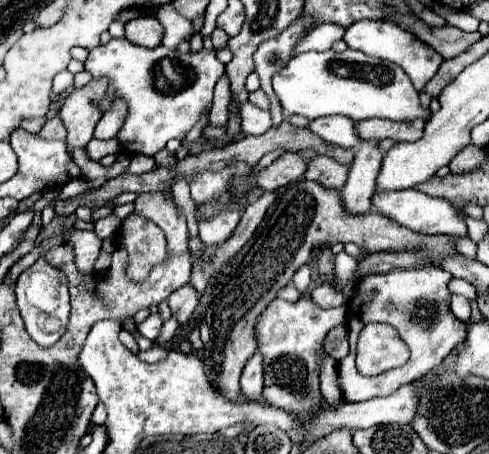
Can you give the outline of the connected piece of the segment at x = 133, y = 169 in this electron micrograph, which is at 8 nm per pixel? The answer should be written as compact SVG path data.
M134 156L130 160L130 166L128 166L128 172L130 174L142 174L142 172L150 172L156 168L156 162L154 158L146 158L146 156Z

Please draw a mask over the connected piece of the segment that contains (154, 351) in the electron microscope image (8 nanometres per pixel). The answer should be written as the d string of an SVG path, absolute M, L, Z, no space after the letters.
M156 346L156 348L150 348L150 350L146 350L146 352L140 352L138 358L144 360L144 362L160 362L162 358L166 358L166 354L168 354L168 352L166 352L164 348L158 348L158 346Z

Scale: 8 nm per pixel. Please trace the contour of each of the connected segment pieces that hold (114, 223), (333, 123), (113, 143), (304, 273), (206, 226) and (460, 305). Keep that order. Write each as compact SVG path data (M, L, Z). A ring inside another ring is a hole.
M106 216L106 218L98 220L94 226L96 226L94 232L98 232L98 236L104 240L104 238L112 238L112 236L118 232L120 222L118 222L114 216Z
M326 116L326 118L316 118L308 124L308 130L316 136L320 136L324 142L342 146L342 148L352 148L360 142L360 138L354 132L354 122L344 116Z
M116 138L110 140L92 140L88 146L86 146L86 152L88 156L94 161L99 161L101 158L110 155L118 154L121 152L121 145Z
M316 258L310 260L306 266L302 266L302 268L294 274L294 278L292 278L292 282L296 284L296 288L298 288L300 292L306 292L308 284L310 284L310 268L312 268L312 262L316 262Z
M220 212L218 216L214 216L212 220L204 220L198 222L198 230L200 230L200 240L212 248L218 246L222 242L226 242L226 238L230 238L230 234L234 232L234 228L240 222L240 212Z
M452 296L452 312L454 312L460 320L468 322L468 320L470 320L470 300L464 298L464 296Z

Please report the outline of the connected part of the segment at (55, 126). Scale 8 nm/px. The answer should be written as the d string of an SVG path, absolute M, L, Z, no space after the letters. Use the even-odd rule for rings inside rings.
M58 116L46 120L46 124L42 126L42 130L36 134L38 138L42 140L64 140L66 138L66 130L64 130L64 124Z

